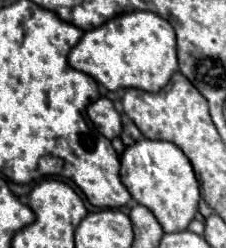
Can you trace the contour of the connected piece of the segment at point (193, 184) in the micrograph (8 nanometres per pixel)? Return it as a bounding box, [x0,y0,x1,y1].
[121,138,201,232]

